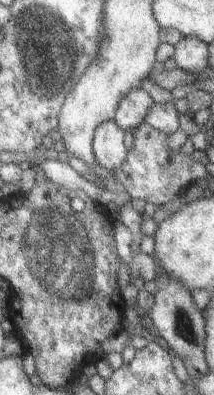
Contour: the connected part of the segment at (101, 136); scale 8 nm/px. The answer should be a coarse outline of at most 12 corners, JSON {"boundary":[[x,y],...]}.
{"boundary":[[114,119],[94,132],[92,149],[102,174],[127,158],[124,130]]}

